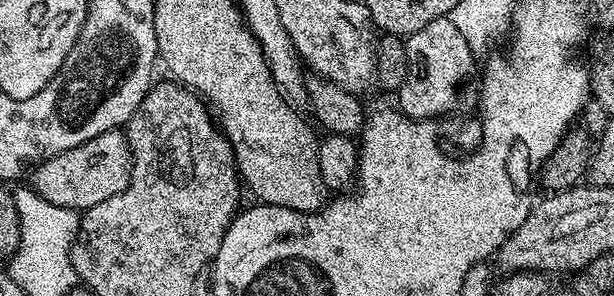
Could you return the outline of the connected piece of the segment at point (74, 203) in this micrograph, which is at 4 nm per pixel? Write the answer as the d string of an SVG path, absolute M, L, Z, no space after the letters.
M120 130L98 134L98 138L90 138L35 165L31 176L31 187L36 189L39 196L46 198L46 202L77 210L98 206L98 202L106 202L106 198L121 196L130 182L132 151L128 145L128 137Z

